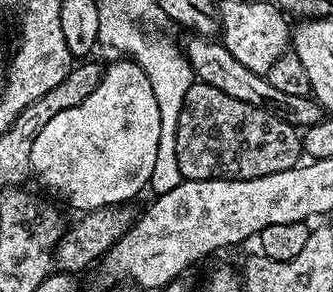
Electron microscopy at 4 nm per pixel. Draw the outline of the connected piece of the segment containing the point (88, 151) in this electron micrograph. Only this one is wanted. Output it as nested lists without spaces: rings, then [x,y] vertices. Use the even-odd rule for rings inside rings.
[[[118,60],[122,62],[114,62],[111,66],[107,65],[102,72],[100,84],[96,84],[96,88],[92,92],[92,96],[88,96],[79,106],[68,108],[64,112],[60,112],[60,116],[52,116],[52,120],[48,120],[48,124],[44,124],[44,128],[40,128],[40,136],[36,136],[36,144],[32,144],[32,156],[30,157],[30,168],[33,177],[39,178],[44,185],[50,190],[58,190],[58,194],[77,212],[89,212],[97,210],[103,206],[121,206],[126,198],[134,198],[138,194],[138,190],[146,190],[150,177],[152,176],[152,164],[154,163],[154,150],[160,144],[160,107],[156,104],[156,92],[152,92],[152,80],[146,78],[144,68],[140,68],[137,62],[133,60]]]

